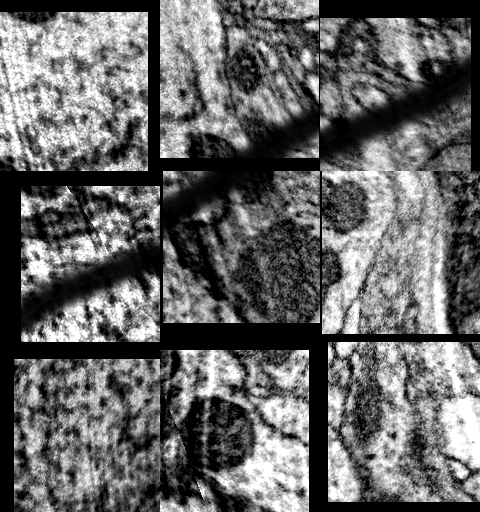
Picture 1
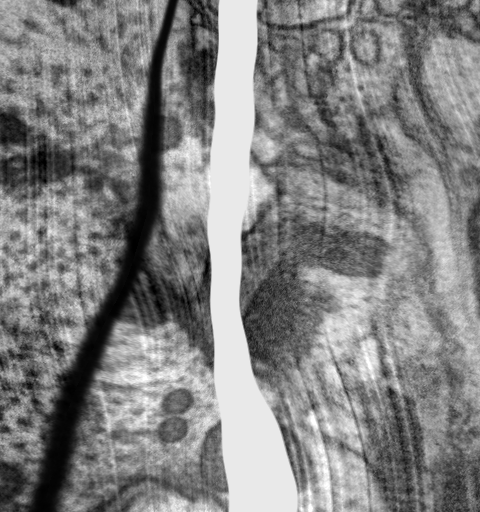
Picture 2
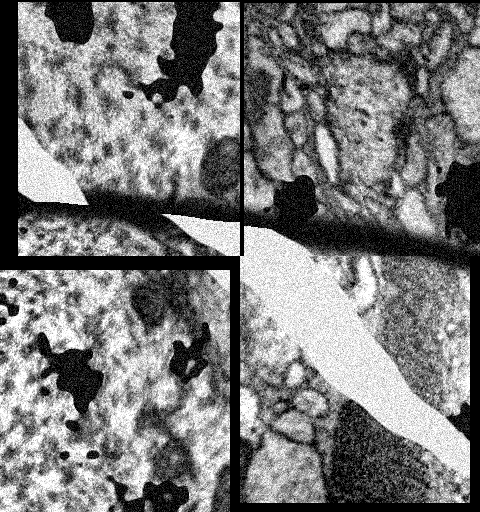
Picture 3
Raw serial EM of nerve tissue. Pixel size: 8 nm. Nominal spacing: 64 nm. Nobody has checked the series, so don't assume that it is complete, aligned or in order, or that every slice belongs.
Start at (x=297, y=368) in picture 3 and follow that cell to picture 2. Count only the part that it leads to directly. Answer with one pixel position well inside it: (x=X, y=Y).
(x=335, y=380)

